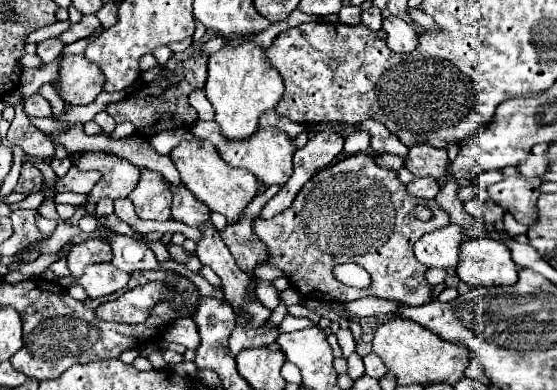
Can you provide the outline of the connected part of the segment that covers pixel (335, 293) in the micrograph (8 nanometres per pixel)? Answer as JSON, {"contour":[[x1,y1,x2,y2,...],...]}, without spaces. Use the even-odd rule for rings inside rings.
{"contour":[[358,153,318,171,300,189,286,211,272,219,256,217,252,231,268,247,270,265,280,269,304,299,346,303,366,295,376,295,404,305,424,305,434,301,432,285,424,277,428,267,416,261,412,247,424,233,446,227,450,219,436,201,428,203,432,219,416,219,412,211,422,203,424,199,406,193,396,171,382,169,372,157],[336,259,338,263,354,261,358,265,366,265,372,285,368,289,356,289,336,281,332,275]]}

